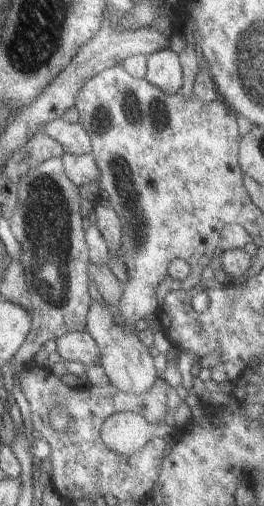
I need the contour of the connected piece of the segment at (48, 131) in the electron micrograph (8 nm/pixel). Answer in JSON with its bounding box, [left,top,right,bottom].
[39,118,91,155]

